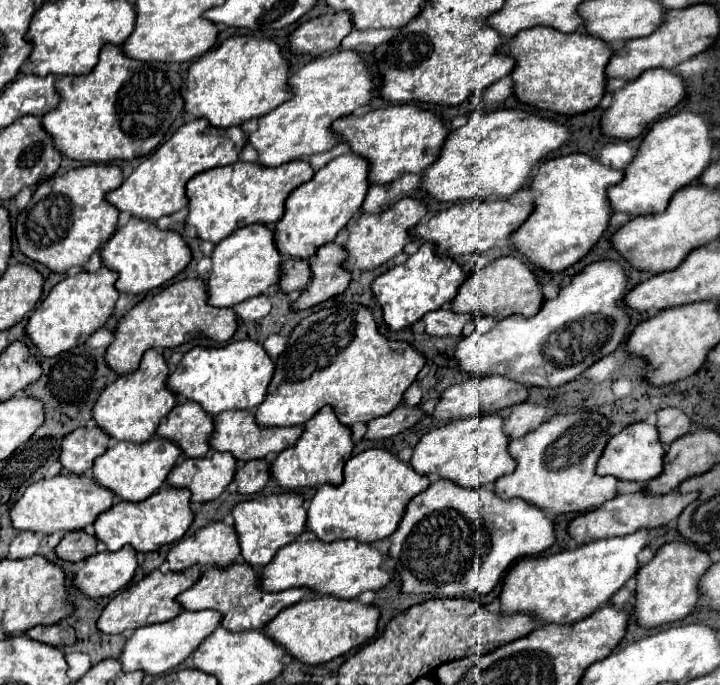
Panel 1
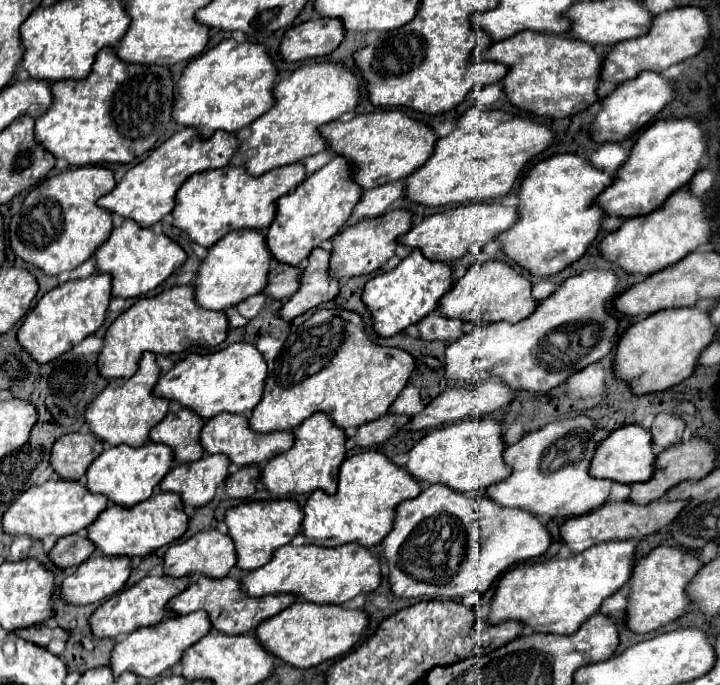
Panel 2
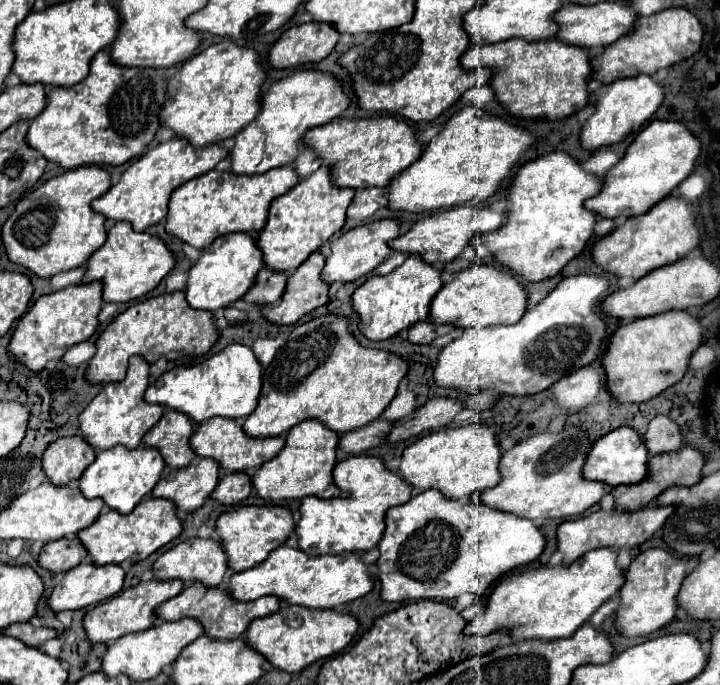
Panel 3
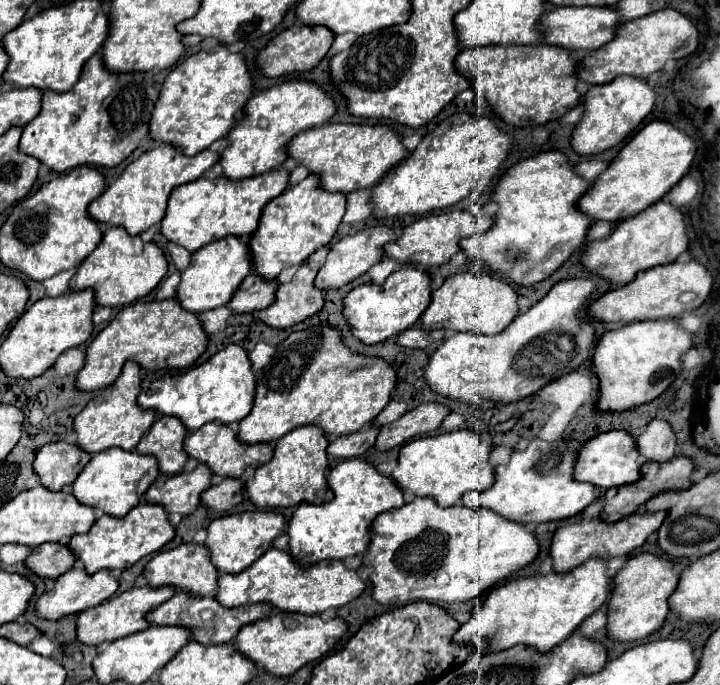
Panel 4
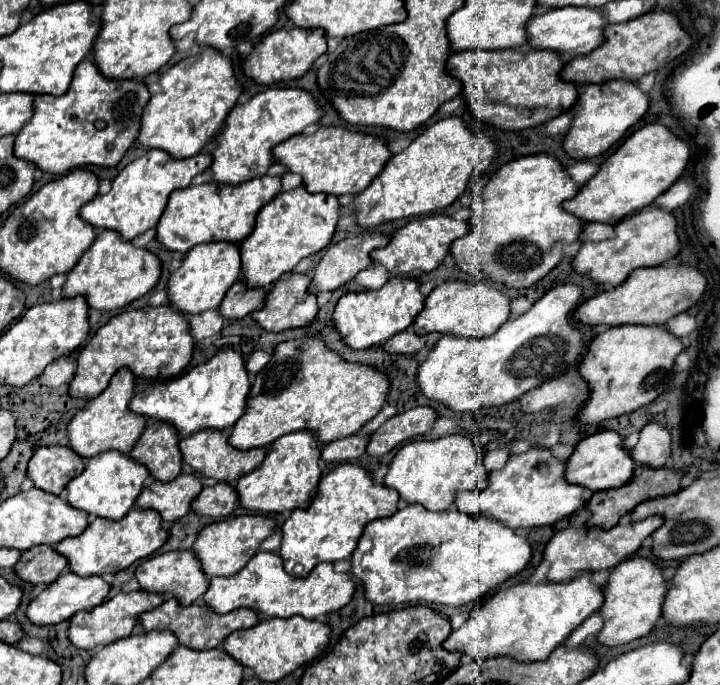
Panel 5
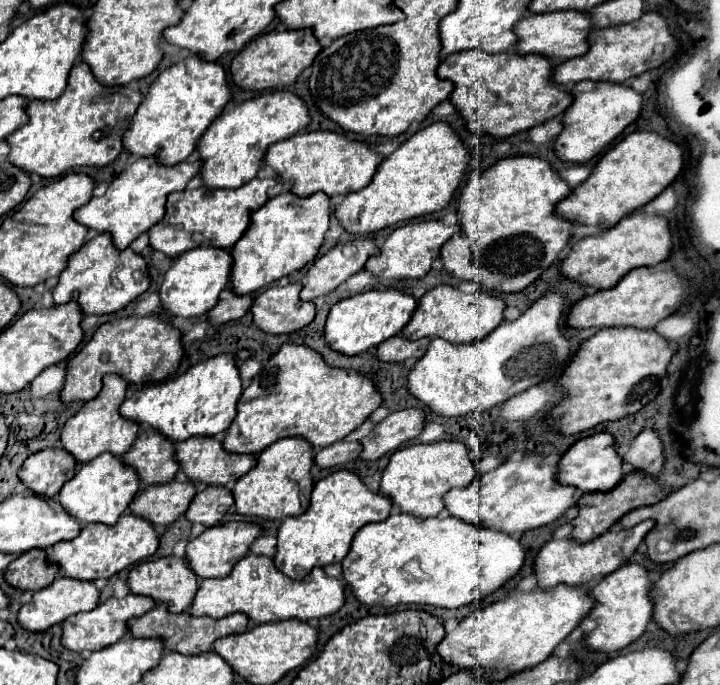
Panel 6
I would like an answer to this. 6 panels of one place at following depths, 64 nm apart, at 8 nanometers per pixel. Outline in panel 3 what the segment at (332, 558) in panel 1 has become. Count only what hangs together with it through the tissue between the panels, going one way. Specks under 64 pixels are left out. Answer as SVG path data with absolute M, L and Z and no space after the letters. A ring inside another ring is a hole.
M280 546L264 560L264 564L234 574L228 582L230 596L236 600L256 600L260 596L280 596L288 604L300 604L306 608L336 608L344 602L356 600L374 588L374 578L370 566L362 560L362 552L342 552L342 554L320 554L308 556L300 548Z

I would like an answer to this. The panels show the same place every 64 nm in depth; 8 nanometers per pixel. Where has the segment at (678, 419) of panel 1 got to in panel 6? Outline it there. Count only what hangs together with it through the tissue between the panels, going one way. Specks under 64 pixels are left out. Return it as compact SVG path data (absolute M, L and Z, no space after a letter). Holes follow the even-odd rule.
M654 428L642 430L630 450L622 456L626 464L642 470L644 474L656 476L664 466L664 446L660 434Z

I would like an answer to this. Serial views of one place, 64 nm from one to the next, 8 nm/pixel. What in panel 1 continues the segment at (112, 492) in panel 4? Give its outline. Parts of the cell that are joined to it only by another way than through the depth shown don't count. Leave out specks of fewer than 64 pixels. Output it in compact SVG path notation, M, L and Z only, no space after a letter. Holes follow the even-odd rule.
M154 436L144 444L132 444L122 440L114 442L100 458L94 460L92 476L100 486L110 488L122 500L140 502L166 484L166 476L176 466L178 460L180 460L180 450L172 444L172 440L164 440L162 436Z

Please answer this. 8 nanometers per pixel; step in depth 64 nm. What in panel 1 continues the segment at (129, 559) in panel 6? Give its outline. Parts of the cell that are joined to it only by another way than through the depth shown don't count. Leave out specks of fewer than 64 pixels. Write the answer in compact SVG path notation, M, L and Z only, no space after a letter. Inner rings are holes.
M160 488L148 500L128 504L124 500L116 502L110 510L102 512L94 522L94 536L106 544L108 550L120 550L122 546L130 544L136 552L154 552L164 544L172 544L174 540L180 540L188 526L194 520L194 512L190 508L190 492L188 488Z

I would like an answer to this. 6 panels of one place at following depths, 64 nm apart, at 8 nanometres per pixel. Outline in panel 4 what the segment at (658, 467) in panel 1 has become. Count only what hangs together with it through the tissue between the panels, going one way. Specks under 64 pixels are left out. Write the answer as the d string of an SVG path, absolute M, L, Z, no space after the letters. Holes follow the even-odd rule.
M610 430L604 432L592 440L586 442L582 448L578 462L576 462L576 480L590 482L598 488L612 488L612 486L624 486L640 480L640 464L638 464L638 448L630 432L626 430Z

